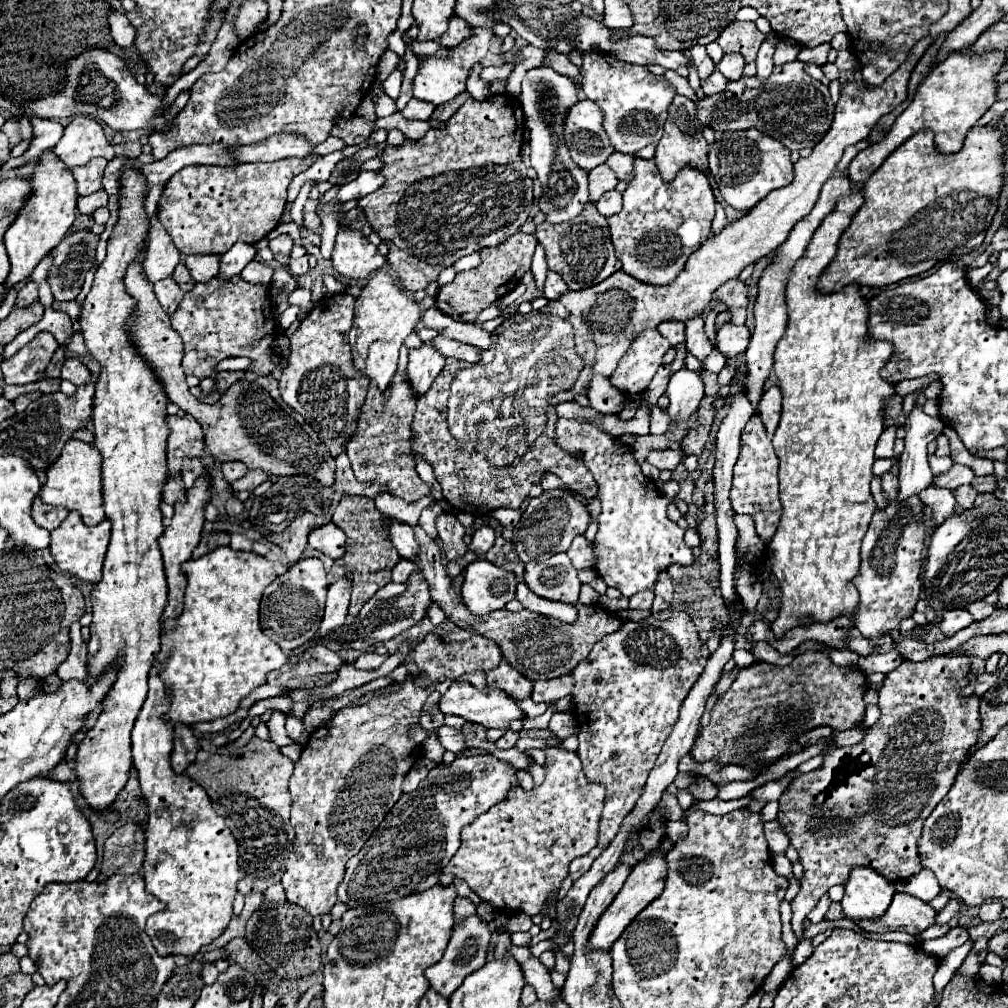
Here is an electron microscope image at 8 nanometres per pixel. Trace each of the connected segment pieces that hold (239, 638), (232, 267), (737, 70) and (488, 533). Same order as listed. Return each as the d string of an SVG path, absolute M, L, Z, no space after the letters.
M218 547L212 553L206 553L200 559L190 559L182 563L180 571L186 575L188 587L184 595L184 611L174 621L172 627L162 635L162 651L158 655L162 663L160 679L164 681L170 693L170 709L166 719L172 723L198 723L214 721L234 713L240 701L256 687L266 683L266 675L274 669L280 669L286 663L286 653L268 639L260 629L258 607L262 591L268 583L276 579L272 561L256 553L234 551L230 547Z
M236 241L236 243L232 245L232 249L228 249L228 251L222 255L218 277L220 277L220 279L232 279L234 275L240 275L240 271L242 271L254 257L256 257L254 245L244 243L244 241Z
M740 53L724 55L724 59L716 65L716 69L718 69L726 79L740 79L744 67L746 67L746 59L744 59Z
M488 523L488 525L480 527L480 529L476 529L476 533L472 535L472 543L468 545L468 551L472 551L472 553L476 553L478 557L482 557L482 555L494 545L494 541L496 541L496 531L494 531L494 527Z

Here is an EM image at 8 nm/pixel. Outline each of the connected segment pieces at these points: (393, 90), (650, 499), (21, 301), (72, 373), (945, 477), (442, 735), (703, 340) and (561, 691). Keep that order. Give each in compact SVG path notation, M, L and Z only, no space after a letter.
M398 64L396 69L388 76L388 78L381 82L380 85L384 89L384 93L392 99L398 97L398 93L401 91L401 85L403 81L403 72L401 64Z
M564 417L556 423L554 441L568 455L580 457L598 483L602 513L598 517L594 551L598 557L596 571L608 587L616 587L624 597L632 597L640 591L653 590L657 573L665 567L673 563L692 565L694 555L684 543L684 529L666 515L666 507L676 503L676 499L664 497L656 489L654 481L642 475L630 445L624 445L620 439L608 435L596 423Z
M26 281L24 287L18 291L16 307L30 307L36 301L38 301L38 287L34 281Z
M66 359L64 365L62 365L62 379L74 383L76 387L82 387L82 385L88 385L90 383L90 371L86 369L86 365L78 359Z
M954 463L954 465L950 467L950 471L946 471L946 473L942 473L942 475L936 475L934 481L932 481L932 485L954 491L954 489L960 487L960 485L970 485L970 483L974 481L974 477L976 477L976 475L974 475L974 471L972 471L970 467Z
M446 725L440 727L440 731L438 731L438 741L442 743L442 747L444 747L446 751L452 751L452 753L462 753L462 751L468 749L462 731L460 731L460 729L446 727Z
M694 317L686 323L686 347L688 347L688 353L698 357L700 361L704 361L704 357L708 357L712 353L712 343L710 343L708 335L704 333L702 317Z
M562 675L558 679L534 683L532 701L534 703L554 703L554 701L570 695L572 687L574 687L574 677L572 675Z

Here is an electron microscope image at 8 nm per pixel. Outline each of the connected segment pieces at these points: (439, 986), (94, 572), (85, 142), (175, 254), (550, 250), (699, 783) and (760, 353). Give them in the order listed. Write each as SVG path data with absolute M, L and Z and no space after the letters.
M470 915L464 921L456 923L444 957L436 965L428 967L424 973L426 979L430 981L432 989L436 989L444 997L450 997L470 973L478 971L486 963L486 951L488 951L490 937L492 937L492 931L488 929L488 921L484 921L480 915Z
M70 511L70 515L64 519L64 523L60 527L56 527L54 531L50 531L50 553L62 571L68 571L82 581L98 583L100 575L102 575L102 563L104 563L108 539L110 539L110 521L108 519L104 519L96 527L86 527L82 523L82 517L76 511Z
M84 115L72 119L52 151L60 161L64 161L68 169L86 165L90 159L96 157L104 157L108 161L114 157L114 147L108 143L102 125L96 119Z
M152 217L150 225L150 241L148 241L148 251L142 261L144 275L150 283L156 283L160 279L166 279L172 275L174 267L180 263L180 251L174 245L172 237L166 233L162 223Z
M584 203L582 213L574 219L568 219L566 223L540 223L536 227L536 239L546 251L548 269L558 273L566 281L570 291L582 291L598 285L600 281L622 269L622 263L616 259L614 245L610 241L608 219L598 213L594 203Z
M696 776L694 782L687 788L697 801L711 800L717 797L718 787L708 778Z
M834 173L832 179L828 179L822 187L822 193L820 193L820 199L816 201L814 209L804 217L800 219L794 229L790 231L790 237L784 241L784 245L780 245L776 249L776 255L772 257L770 265L764 269L762 277L760 277L760 283L758 283L758 299L754 303L754 319L756 319L756 329L752 333L752 339L750 339L750 345L746 349L746 361L748 361L748 399L750 403L754 403L754 407L758 405L760 397L762 397L762 391L764 391L764 385L770 377L770 371L772 371L772 361L774 361L774 347L778 343L778 339L784 335L784 329L786 329L786 321L788 321L788 315L786 315L786 283L788 283L788 277L792 273L792 267L796 265L796 261L804 255L814 231L818 229L818 225L822 223L822 219L834 209L834 205L838 203L840 195L844 193L850 193L852 191L852 185L848 181L846 175L840 175L840 173Z

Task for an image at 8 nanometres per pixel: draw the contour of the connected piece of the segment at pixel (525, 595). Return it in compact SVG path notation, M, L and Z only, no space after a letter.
M524 581L518 583L516 587L516 599L524 605L524 609L546 615L546 617L554 617L554 619L562 619L566 623L574 623L576 619L576 607L568 605L568 603L558 603L558 601L548 601L542 599L538 595L534 595Z

